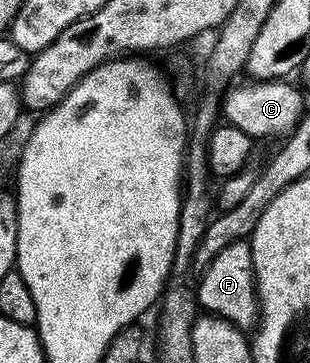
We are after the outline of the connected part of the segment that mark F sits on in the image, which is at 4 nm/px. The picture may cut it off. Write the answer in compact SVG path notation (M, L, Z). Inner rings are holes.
M241 241L226 245L218 257L199 276L196 287L197 304L207 314L220 316L245 333L255 328L260 317L260 299L256 295L256 274L251 242Z

